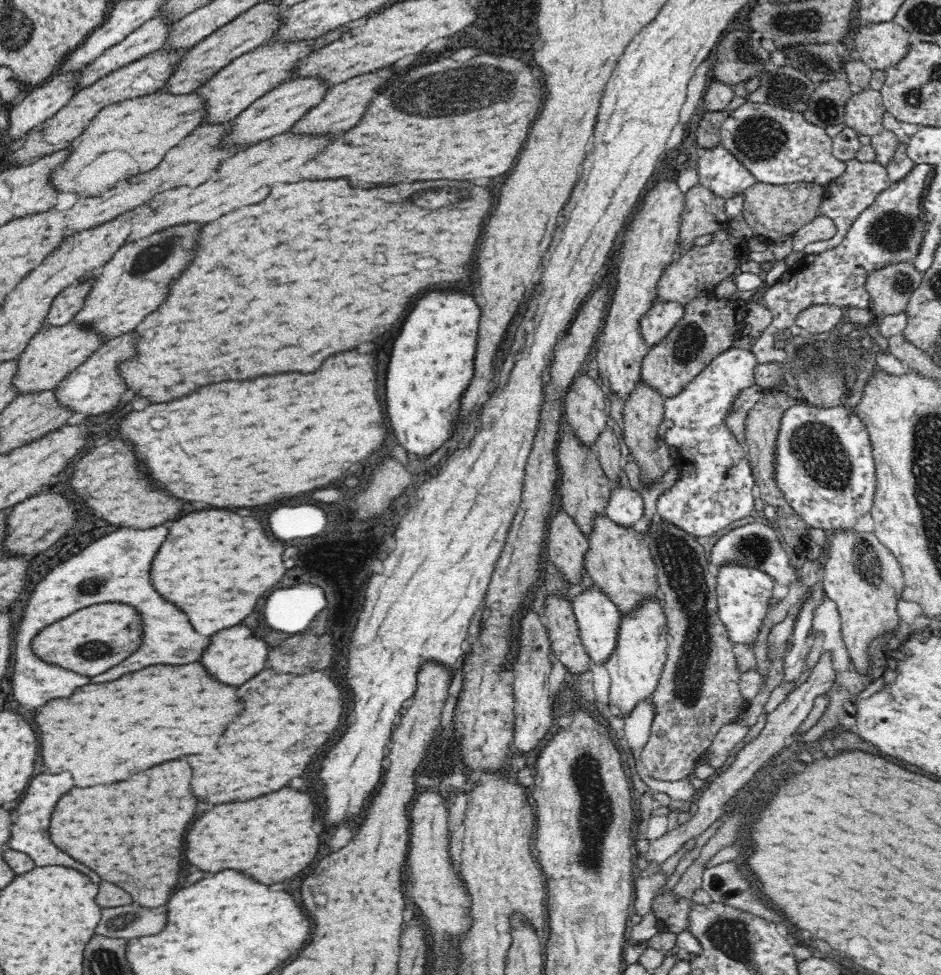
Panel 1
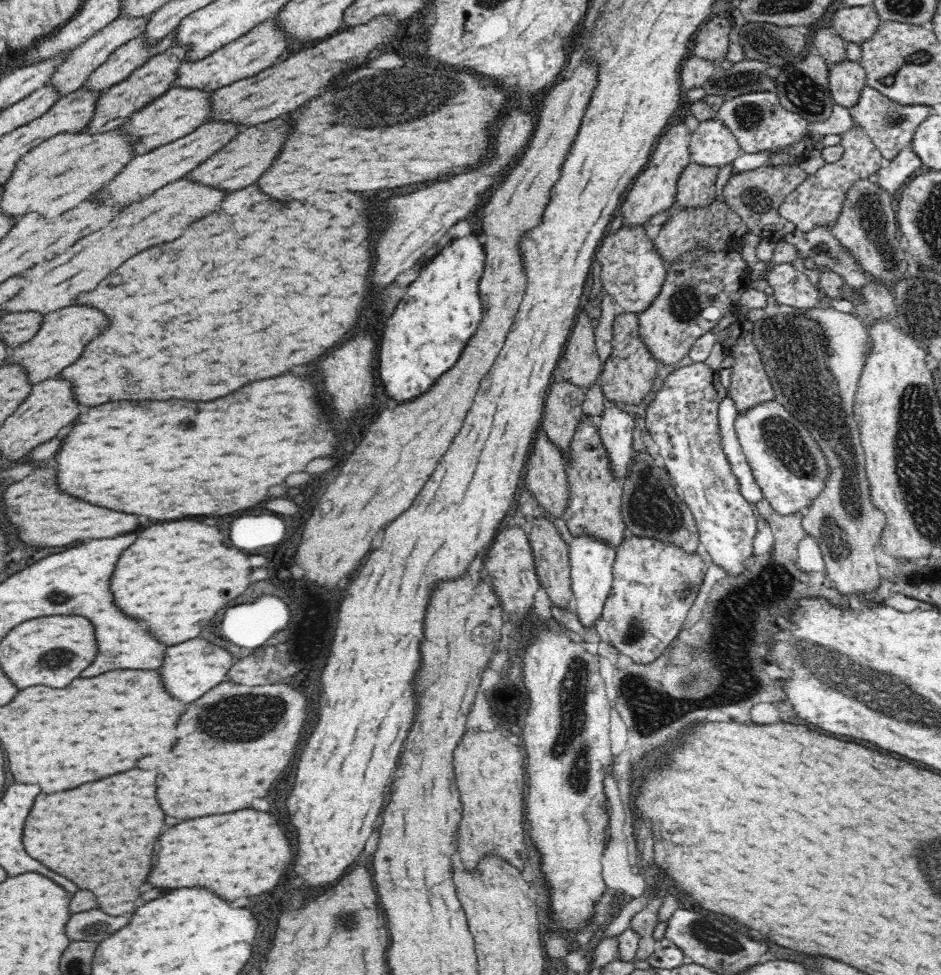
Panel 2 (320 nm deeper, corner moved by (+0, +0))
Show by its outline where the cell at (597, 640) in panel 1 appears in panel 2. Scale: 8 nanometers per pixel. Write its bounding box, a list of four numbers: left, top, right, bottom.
[569,534,616,626]

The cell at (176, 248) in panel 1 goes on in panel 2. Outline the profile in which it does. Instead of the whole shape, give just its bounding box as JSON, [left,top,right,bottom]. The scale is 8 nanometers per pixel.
[4,306,106,385]

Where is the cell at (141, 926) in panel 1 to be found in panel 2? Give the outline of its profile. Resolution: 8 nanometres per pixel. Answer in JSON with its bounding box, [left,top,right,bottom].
[66,910,132,942]

